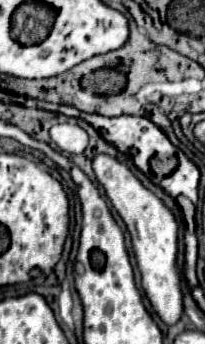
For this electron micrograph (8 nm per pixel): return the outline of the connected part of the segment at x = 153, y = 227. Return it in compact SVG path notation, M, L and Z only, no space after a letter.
M97 154L93 158L93 170L97 182L105 188L113 208L127 224L146 298L165 324L177 324L183 314L183 292L177 270L177 222L173 212L151 190L147 190L137 180L137 176L117 158L109 154Z

